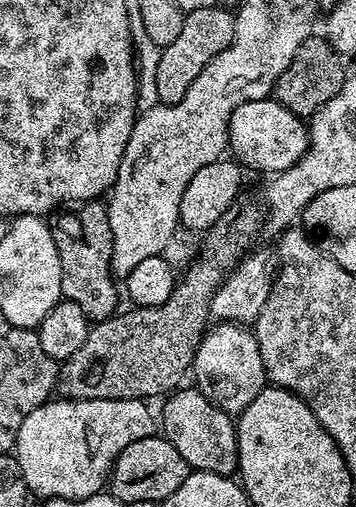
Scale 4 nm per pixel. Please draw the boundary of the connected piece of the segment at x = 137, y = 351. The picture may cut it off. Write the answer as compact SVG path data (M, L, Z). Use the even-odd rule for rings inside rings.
M236 199L230 210L226 210L226 214L222 214L222 218L218 218L218 222L214 222L214 226L203 233L204 245L200 248L201 256L189 266L185 276L183 273L176 289L166 302L162 302L162 306L132 306L129 307L129 312L117 311L116 315L89 327L86 342L82 342L82 346L78 346L78 351L70 354L70 358L59 365L58 392L61 397L69 400L148 402L151 401L151 396L167 397L185 383L184 375L187 377L192 372L196 351L210 328L210 302L214 294L224 284L224 279L230 275L233 268L240 263L242 257L257 243L255 240L260 236L260 227L263 229L266 224L266 212L261 201L244 199Z

